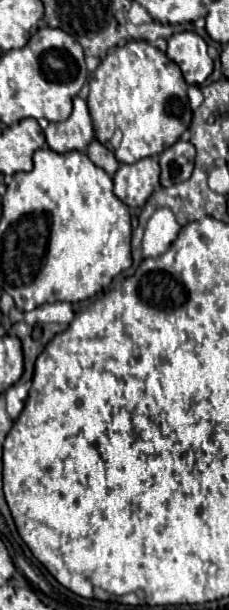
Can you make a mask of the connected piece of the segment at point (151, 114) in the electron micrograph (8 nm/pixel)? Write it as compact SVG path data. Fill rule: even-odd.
M128 41L124 47L114 47L88 83L88 107L96 139L113 151L120 163L136 163L144 157L160 155L190 127L188 83L178 65L148 41Z

